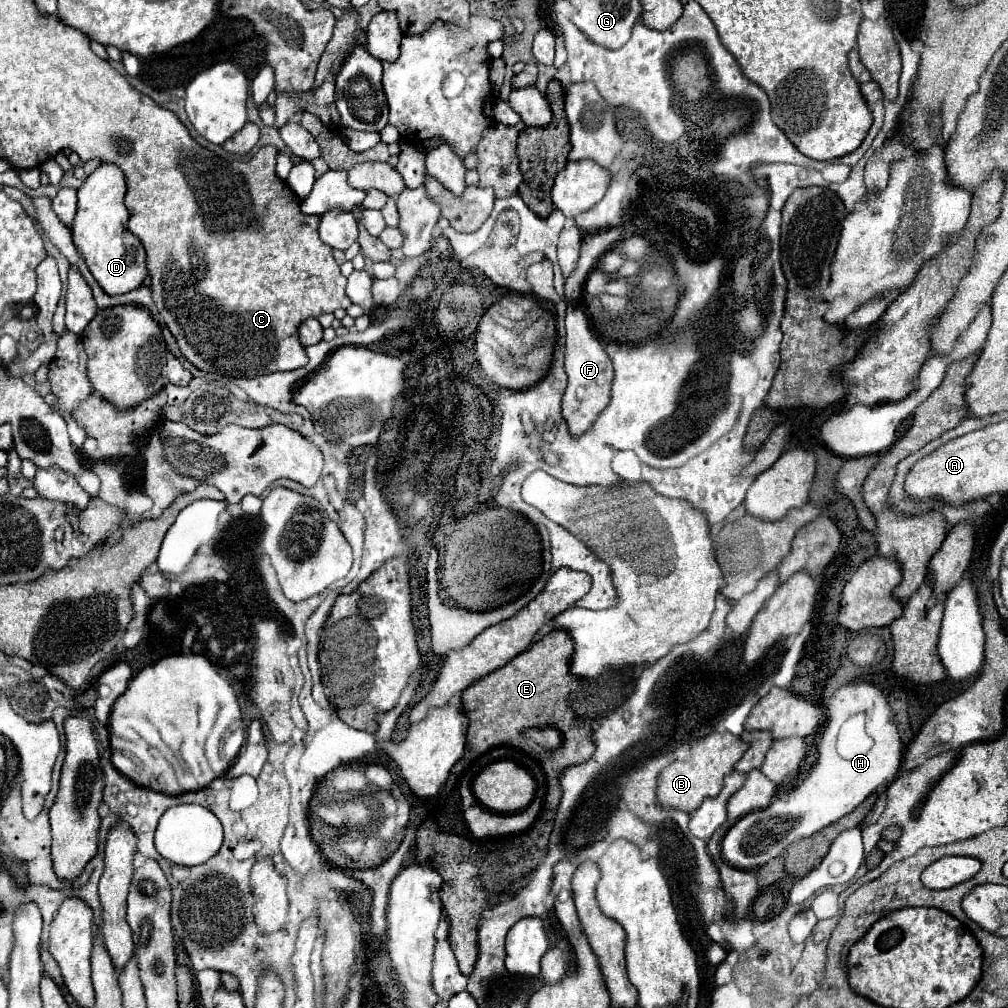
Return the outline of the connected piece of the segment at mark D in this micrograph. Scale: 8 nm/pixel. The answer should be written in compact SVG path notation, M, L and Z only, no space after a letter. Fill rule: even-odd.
M101 163L79 187L77 215L71 225L73 241L85 259L89 271L107 295L119 295L137 289L147 277L145 249L141 241L127 229L129 211L125 209L127 181L117 165Z

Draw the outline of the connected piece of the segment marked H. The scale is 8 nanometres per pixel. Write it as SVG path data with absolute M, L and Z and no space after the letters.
M867 681L843 685L827 701L827 709L829 721L821 735L819 759L811 775L785 799L777 799L767 809L745 815L727 831L721 853L729 865L745 871L765 865L779 857L793 841L811 837L839 821L879 785L891 783L897 777L903 745L891 719L889 703L877 685Z

